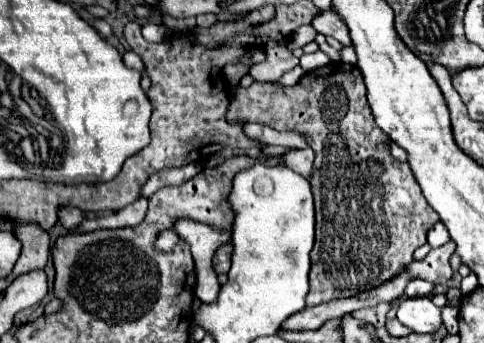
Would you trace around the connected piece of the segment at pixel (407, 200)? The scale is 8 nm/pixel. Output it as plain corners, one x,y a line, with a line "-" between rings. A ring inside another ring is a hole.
330,63
324,69
308,71
294,87
284,89
276,83
258,81
248,89
236,87
228,109
228,121
254,121
270,125
276,131
298,131
316,153
314,175
310,177
316,207
316,243
312,249
310,293
306,299
308,307
330,299
352,297
390,281
412,263
412,253
426,243
428,229
440,221
438,213
426,203
408,163
400,163
390,155
386,147
388,137
374,123
362,75
354,65

